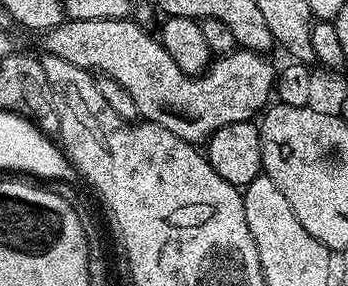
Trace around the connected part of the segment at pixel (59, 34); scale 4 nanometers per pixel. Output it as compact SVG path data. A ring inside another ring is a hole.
M66 19L56 29L48 30L44 37L44 52L59 55L59 59L75 67L92 70L94 74L102 78L121 84L127 94L133 98L137 112L144 120L155 123L171 131L171 135L179 135L179 139L190 143L208 142L215 131L231 123L253 121L270 104L275 93L275 65L273 69L268 56L238 47L231 53L218 56L198 77L189 77L183 71L179 71L179 67L175 67L175 59L167 55L160 40L156 36L149 37L145 30L140 29L133 22L133 19L124 21L119 19L87 19L86 21Z

